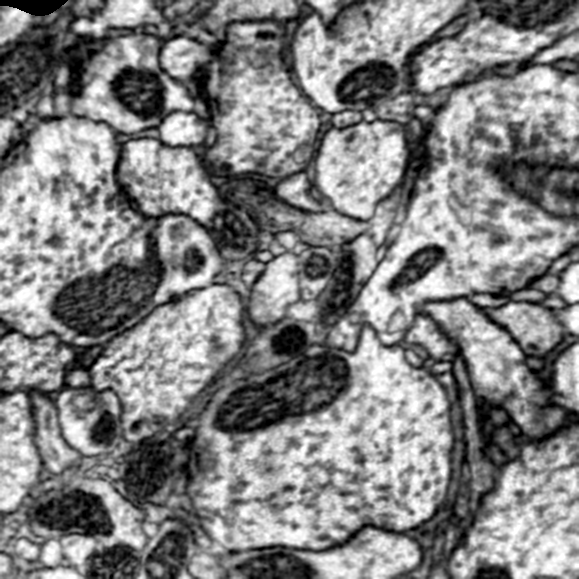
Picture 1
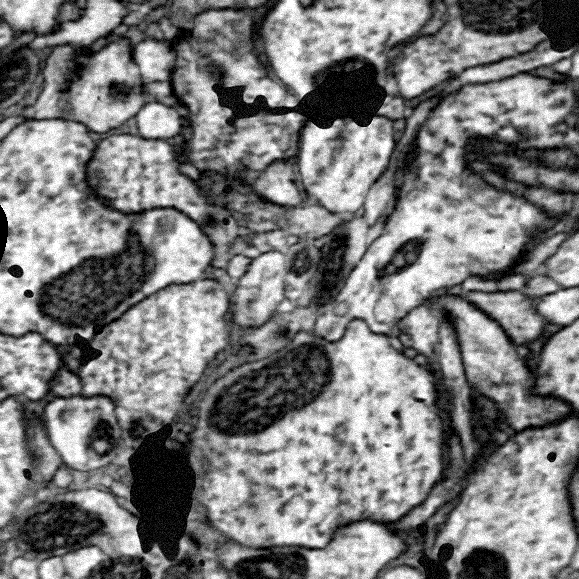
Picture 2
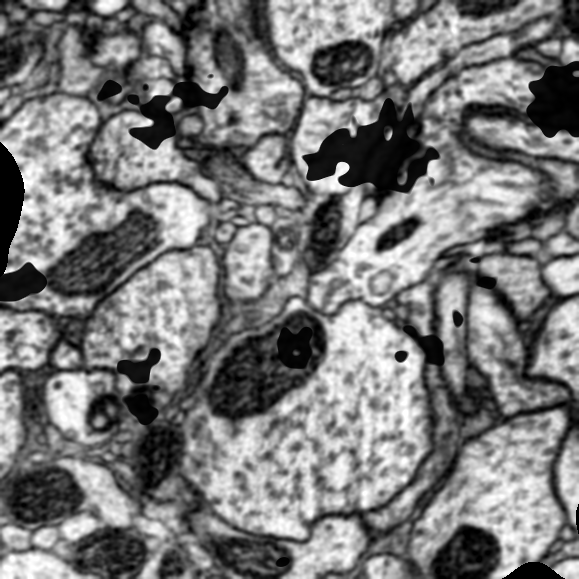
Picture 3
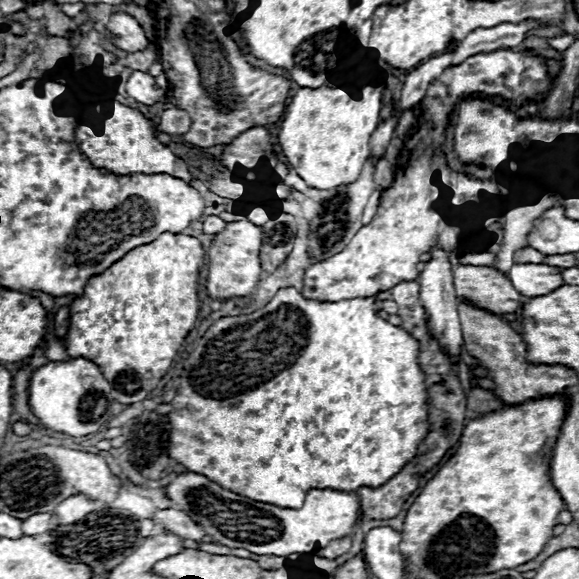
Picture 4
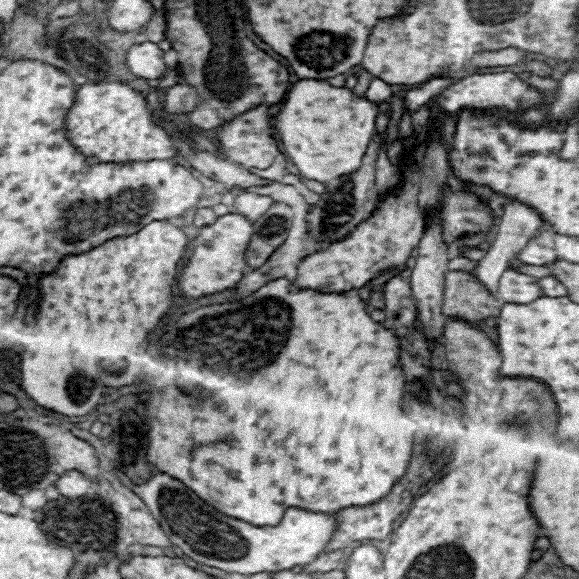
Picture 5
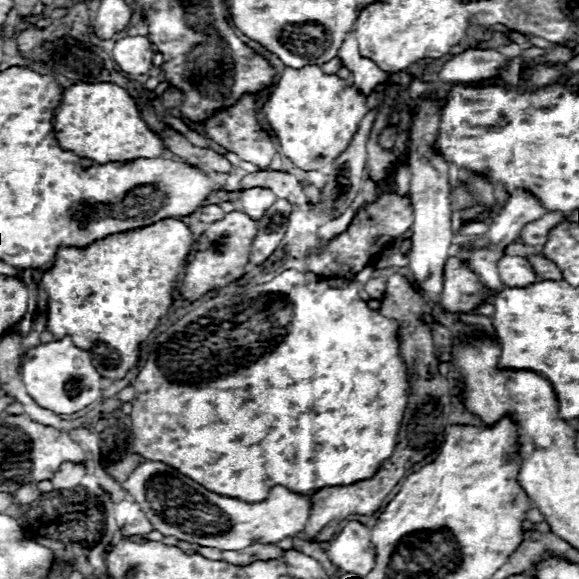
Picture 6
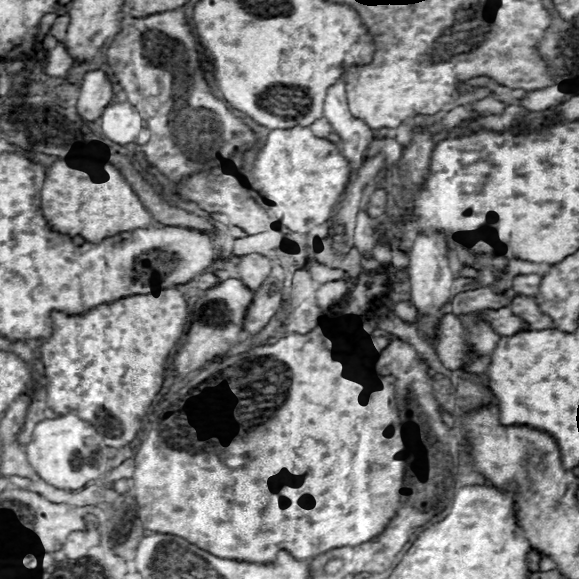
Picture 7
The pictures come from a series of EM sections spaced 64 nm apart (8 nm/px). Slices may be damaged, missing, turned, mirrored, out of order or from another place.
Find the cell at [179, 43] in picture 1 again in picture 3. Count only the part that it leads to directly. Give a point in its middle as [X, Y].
[163, 42]

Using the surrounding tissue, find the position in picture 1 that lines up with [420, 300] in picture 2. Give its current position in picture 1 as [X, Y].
[431, 310]

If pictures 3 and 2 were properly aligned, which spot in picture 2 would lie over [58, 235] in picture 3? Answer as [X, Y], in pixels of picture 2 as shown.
[54, 254]

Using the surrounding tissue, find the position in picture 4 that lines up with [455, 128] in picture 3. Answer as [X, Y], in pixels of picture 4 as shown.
[448, 123]

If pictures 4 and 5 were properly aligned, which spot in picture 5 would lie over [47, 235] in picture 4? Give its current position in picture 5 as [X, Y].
[28, 220]

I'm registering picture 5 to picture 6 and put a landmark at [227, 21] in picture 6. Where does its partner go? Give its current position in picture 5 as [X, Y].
[240, 29]

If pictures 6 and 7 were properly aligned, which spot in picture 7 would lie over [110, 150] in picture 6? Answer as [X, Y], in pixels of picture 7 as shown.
[105, 221]

